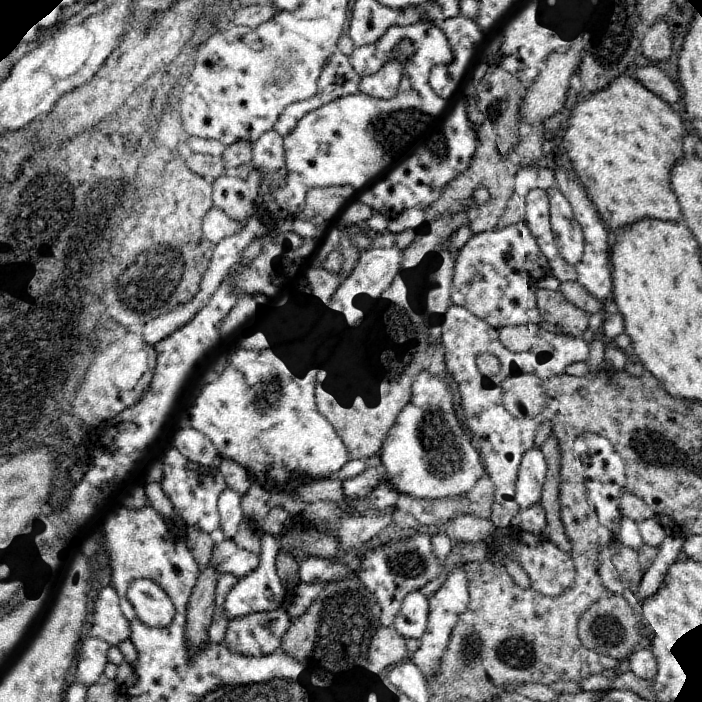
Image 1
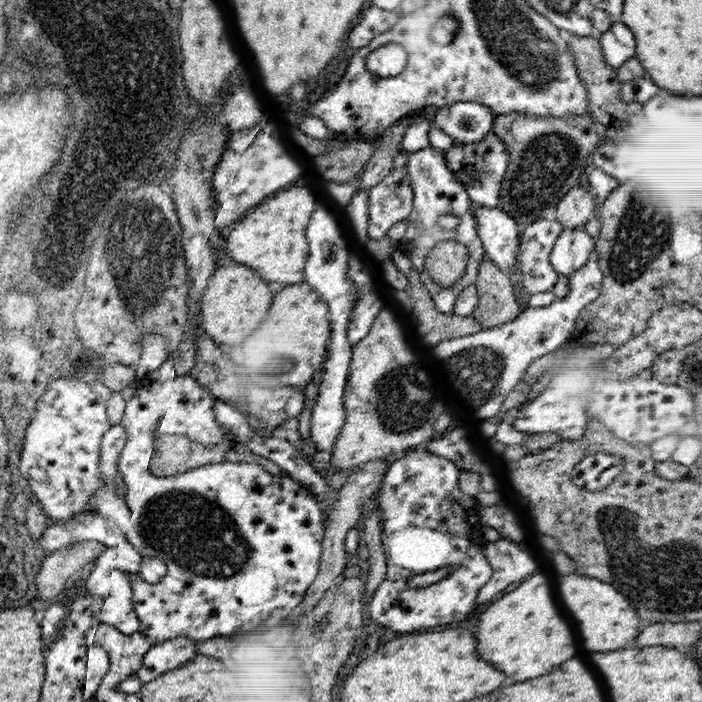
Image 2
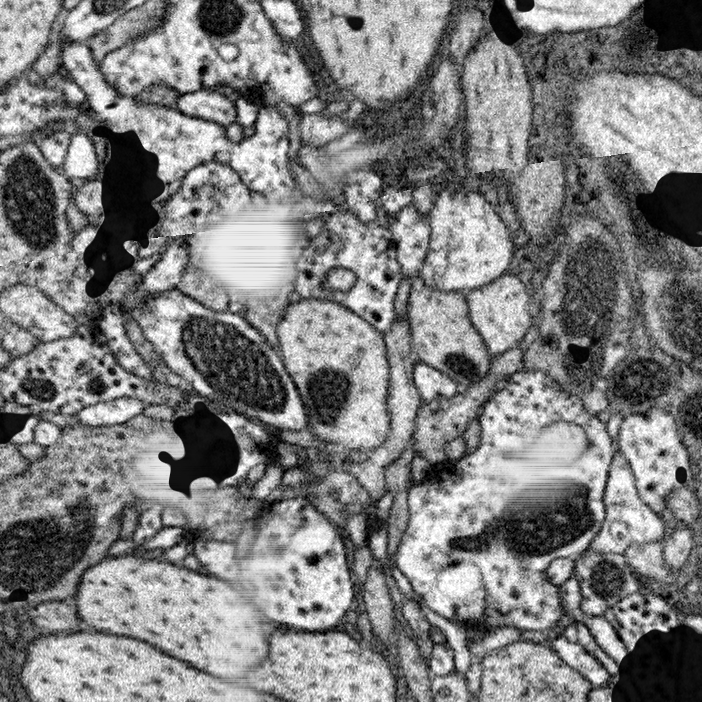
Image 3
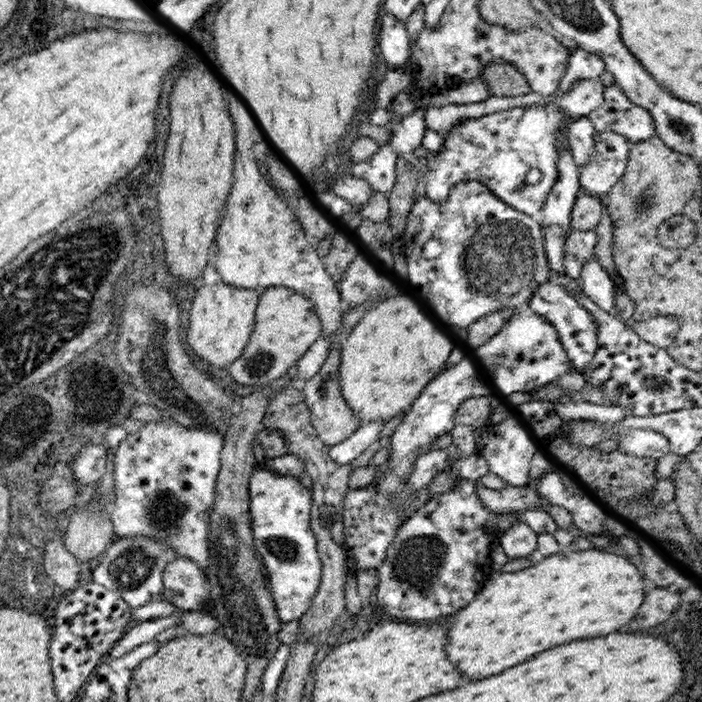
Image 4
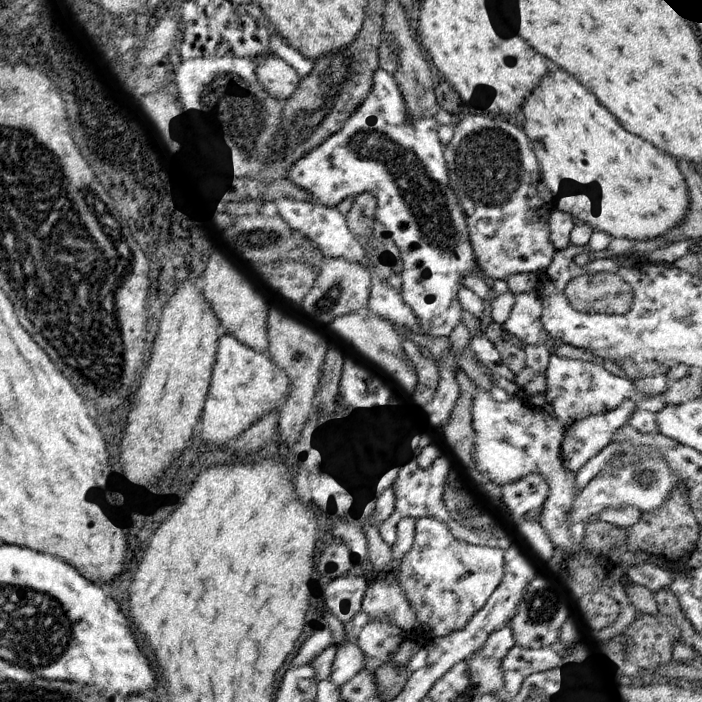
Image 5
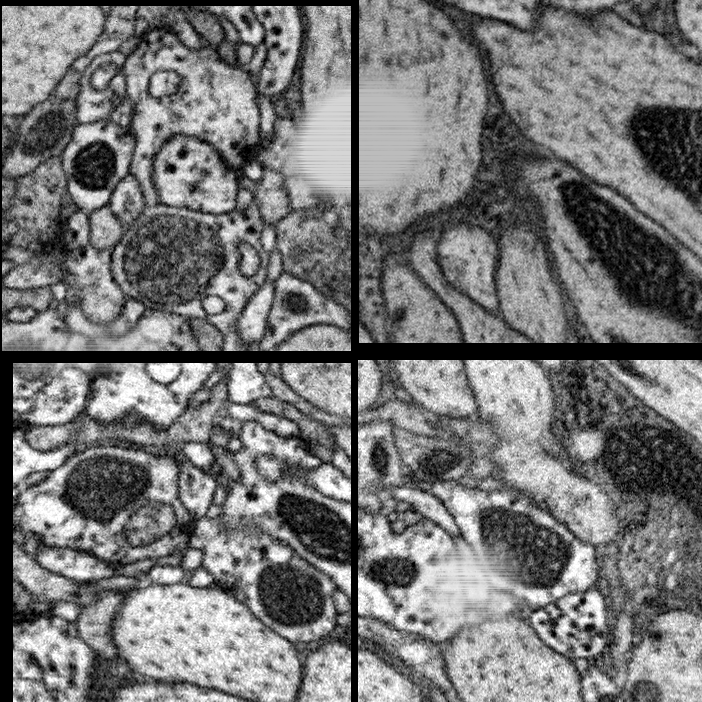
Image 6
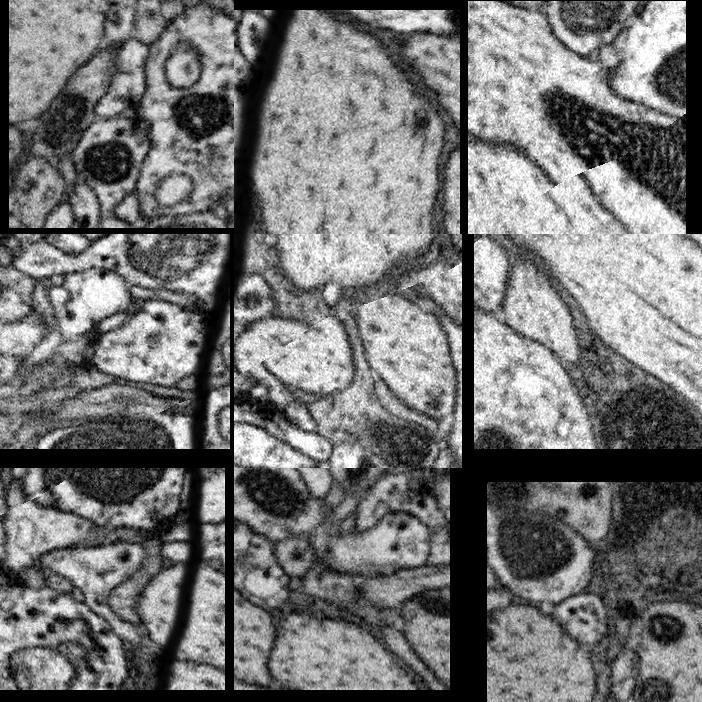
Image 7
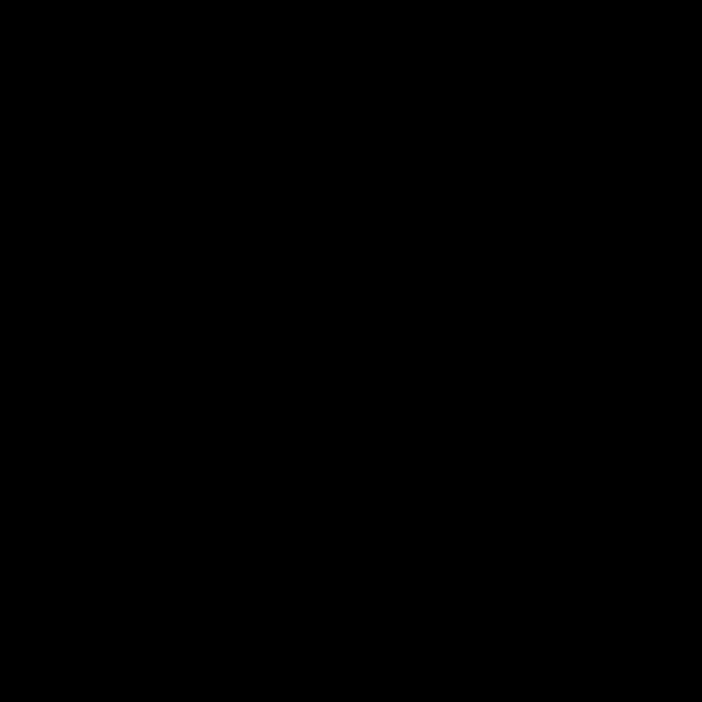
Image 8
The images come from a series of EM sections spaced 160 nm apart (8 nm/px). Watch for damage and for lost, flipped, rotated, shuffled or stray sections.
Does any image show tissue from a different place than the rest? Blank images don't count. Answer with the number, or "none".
none

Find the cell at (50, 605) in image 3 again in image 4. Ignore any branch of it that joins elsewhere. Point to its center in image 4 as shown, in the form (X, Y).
(660, 605)

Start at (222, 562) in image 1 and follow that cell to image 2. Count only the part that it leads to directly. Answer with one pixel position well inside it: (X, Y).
(435, 193)

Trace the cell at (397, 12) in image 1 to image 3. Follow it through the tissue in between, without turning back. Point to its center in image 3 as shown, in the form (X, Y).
(605, 579)

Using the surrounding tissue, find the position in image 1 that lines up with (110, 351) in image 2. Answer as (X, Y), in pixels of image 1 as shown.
(207, 181)

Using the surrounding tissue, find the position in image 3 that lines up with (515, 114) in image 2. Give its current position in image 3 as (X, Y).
(154, 100)

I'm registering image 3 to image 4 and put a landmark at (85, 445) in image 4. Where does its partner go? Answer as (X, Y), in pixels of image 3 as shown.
(638, 446)

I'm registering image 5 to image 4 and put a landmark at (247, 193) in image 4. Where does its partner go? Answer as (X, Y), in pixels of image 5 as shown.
(205, 437)

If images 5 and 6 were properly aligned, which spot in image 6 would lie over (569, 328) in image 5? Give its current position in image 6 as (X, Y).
(159, 480)

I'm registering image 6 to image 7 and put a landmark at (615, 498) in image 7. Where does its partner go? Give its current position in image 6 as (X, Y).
(598, 501)

